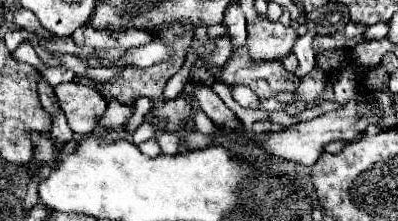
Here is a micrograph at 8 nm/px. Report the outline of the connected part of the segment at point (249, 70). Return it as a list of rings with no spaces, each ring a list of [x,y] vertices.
[[[238,47],[232,53],[228,63],[220,69],[220,81],[230,87],[248,85],[260,99],[288,93],[294,101],[300,101],[300,79],[288,73],[280,61],[254,61],[246,47]]]

